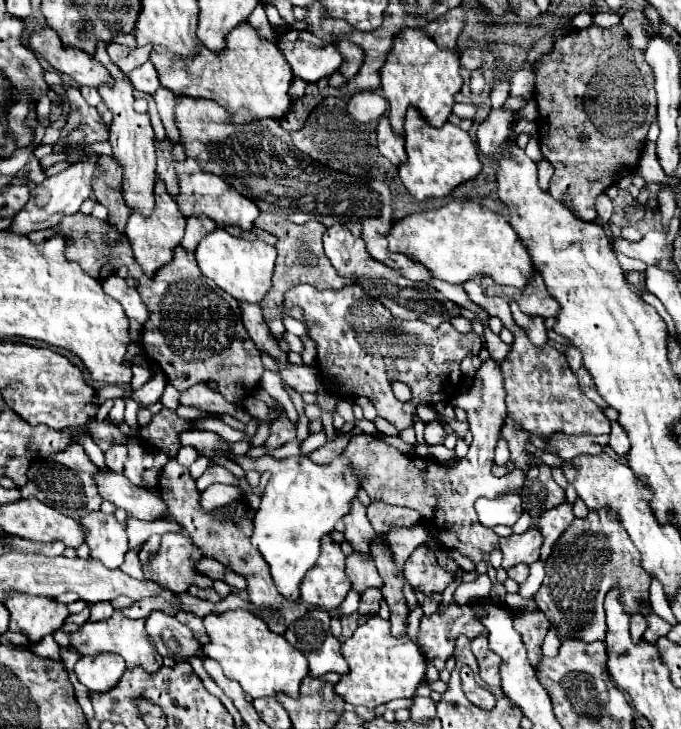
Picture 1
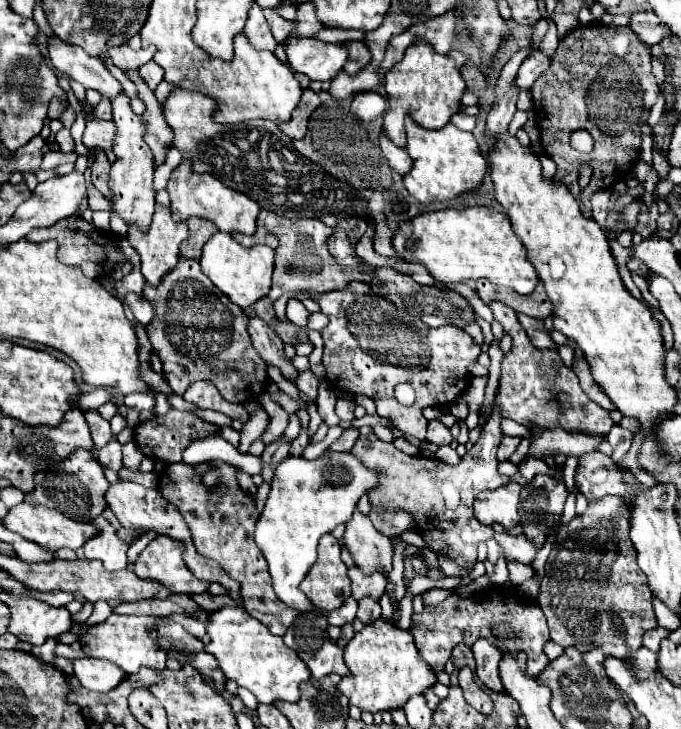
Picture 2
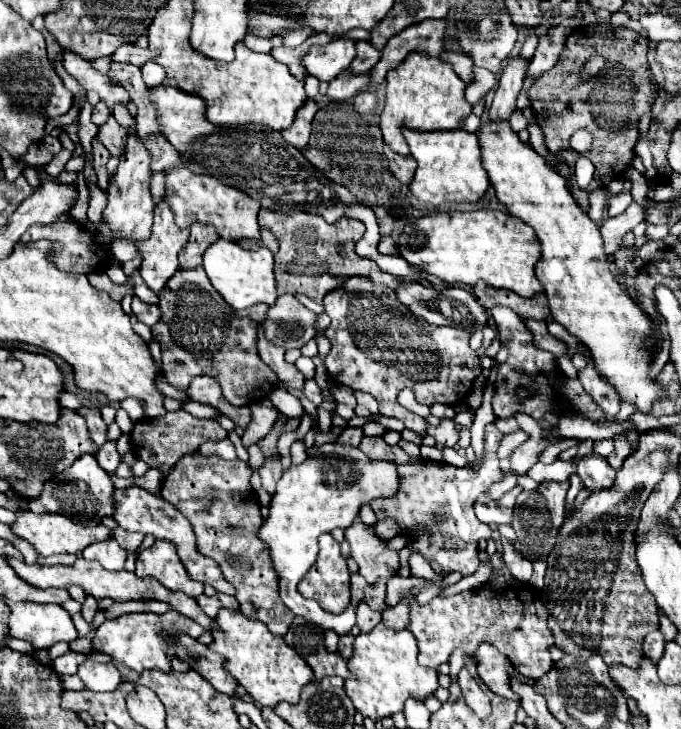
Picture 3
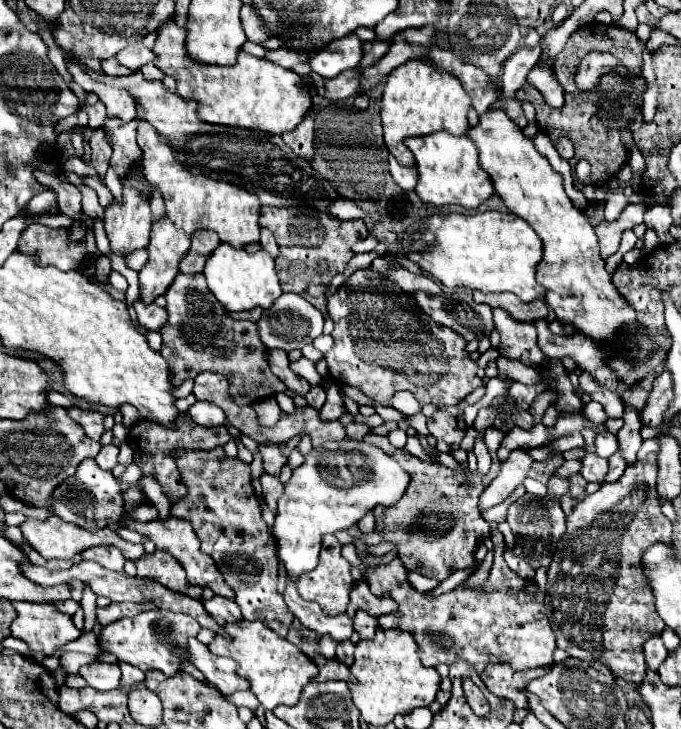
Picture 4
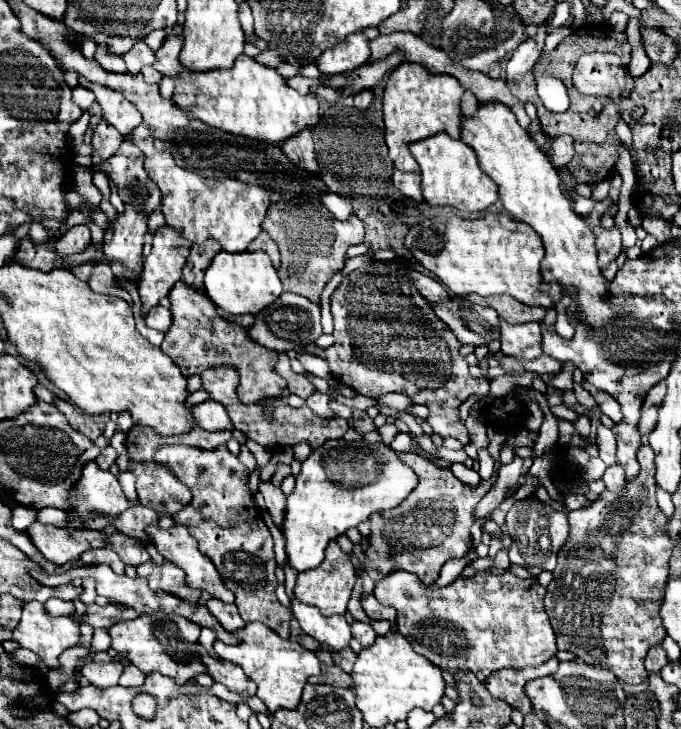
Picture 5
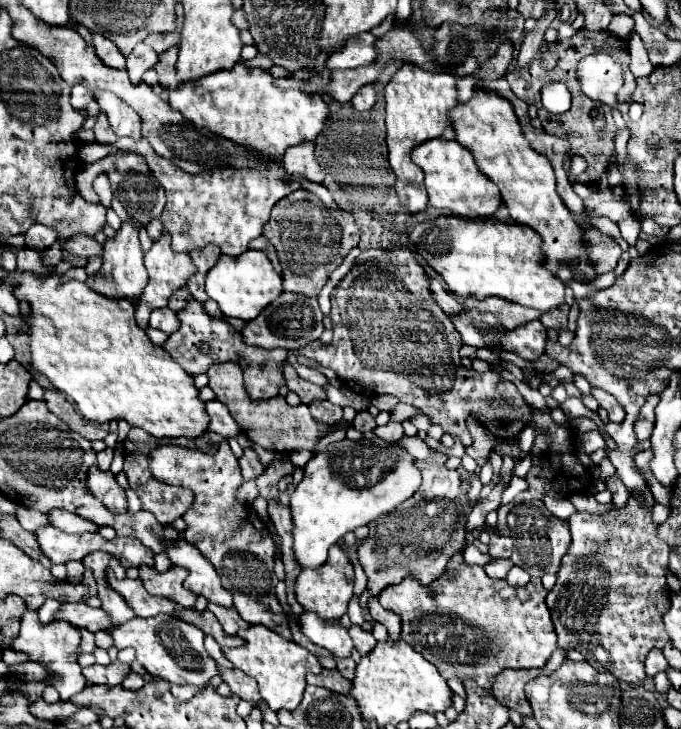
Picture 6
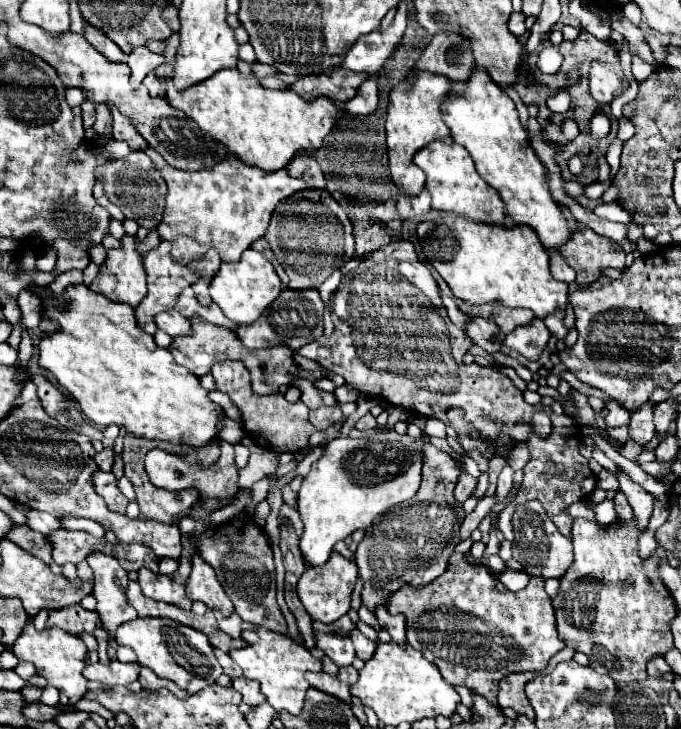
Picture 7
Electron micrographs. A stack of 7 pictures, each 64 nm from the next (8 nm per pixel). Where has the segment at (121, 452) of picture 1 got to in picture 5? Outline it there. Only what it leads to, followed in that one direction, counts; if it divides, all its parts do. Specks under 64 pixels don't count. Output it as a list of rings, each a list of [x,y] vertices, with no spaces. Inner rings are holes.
[[[106,446],[106,448],[102,448],[100,456],[96,458],[96,464],[98,464],[102,470],[108,470],[108,468],[116,462],[116,456],[118,456],[118,452],[116,452],[112,446]]]

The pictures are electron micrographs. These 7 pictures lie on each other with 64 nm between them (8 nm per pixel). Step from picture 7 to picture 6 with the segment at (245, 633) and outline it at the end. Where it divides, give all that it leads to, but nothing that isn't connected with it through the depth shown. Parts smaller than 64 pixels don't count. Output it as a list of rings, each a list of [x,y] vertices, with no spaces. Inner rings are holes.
[[[254,624],[239,632],[239,636],[243,638],[244,644],[238,648],[222,648],[224,656],[236,666],[242,668],[242,672],[246,672],[248,676],[252,676],[258,682],[258,690],[262,700],[270,706],[270,710],[278,712],[278,710],[294,710],[300,700],[302,700],[302,692],[306,686],[306,674],[314,672],[320,674],[322,666],[318,662],[318,658],[314,654],[310,654],[306,648],[298,646],[296,642],[284,640],[282,636],[278,636],[276,632]]]

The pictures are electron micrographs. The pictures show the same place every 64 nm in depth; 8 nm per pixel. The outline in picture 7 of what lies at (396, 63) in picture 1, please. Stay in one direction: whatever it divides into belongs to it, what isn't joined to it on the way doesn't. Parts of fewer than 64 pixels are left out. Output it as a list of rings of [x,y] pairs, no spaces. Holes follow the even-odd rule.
[[[410,70],[406,78],[390,90],[390,104],[386,118],[390,176],[394,184],[400,188],[400,192],[406,196],[418,196],[426,182],[424,172],[416,164],[412,164],[412,154],[430,144],[432,140],[450,142],[450,130],[442,120],[442,108],[440,108],[450,94],[450,88],[452,80],[442,74]]]

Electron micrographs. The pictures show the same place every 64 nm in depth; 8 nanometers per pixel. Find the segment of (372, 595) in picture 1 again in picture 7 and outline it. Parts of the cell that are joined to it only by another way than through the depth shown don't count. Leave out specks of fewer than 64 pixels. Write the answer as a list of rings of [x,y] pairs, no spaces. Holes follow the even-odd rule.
[[[354,628],[354,630],[350,632],[350,638],[352,638],[352,642],[354,642],[356,654],[358,654],[362,660],[368,660],[368,658],[374,654],[376,642],[370,640],[370,638],[366,638],[358,628]]]

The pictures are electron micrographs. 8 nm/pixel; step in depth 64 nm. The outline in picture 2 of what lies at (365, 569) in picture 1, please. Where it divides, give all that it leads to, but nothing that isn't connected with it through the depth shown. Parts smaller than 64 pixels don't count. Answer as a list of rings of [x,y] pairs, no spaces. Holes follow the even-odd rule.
[[[352,566],[348,568],[348,578],[352,580],[352,596],[364,598],[364,596],[372,596],[372,598],[380,598],[384,594],[386,588],[386,578],[382,574],[372,574],[372,576],[364,576],[364,572],[360,572],[360,568]]]

